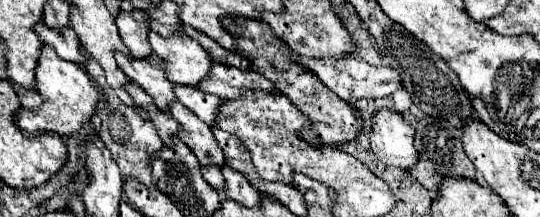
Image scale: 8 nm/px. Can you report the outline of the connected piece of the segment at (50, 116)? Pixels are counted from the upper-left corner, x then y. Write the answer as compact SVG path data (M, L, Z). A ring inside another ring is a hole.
M48 44L44 46L36 62L36 92L42 98L40 108L36 110L20 108L16 112L18 128L22 130L24 136L30 136L30 138L36 138L46 132L56 132L60 136L70 136L78 132L84 124L90 122L90 118L96 112L96 102L102 96L100 88L94 84L94 80L86 74L82 66L62 60Z

